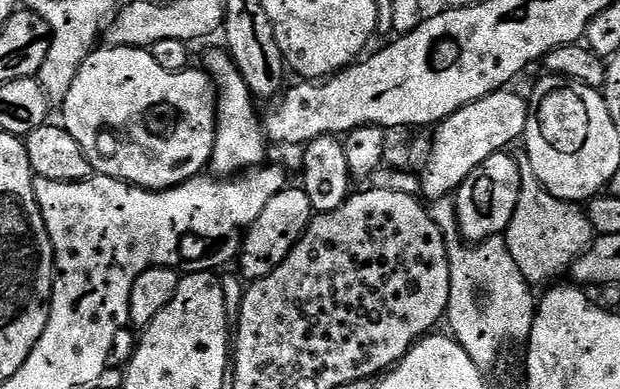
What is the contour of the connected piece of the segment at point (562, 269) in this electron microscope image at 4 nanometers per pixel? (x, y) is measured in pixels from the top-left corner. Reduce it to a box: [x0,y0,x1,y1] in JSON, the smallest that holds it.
[505,152,593,287]

